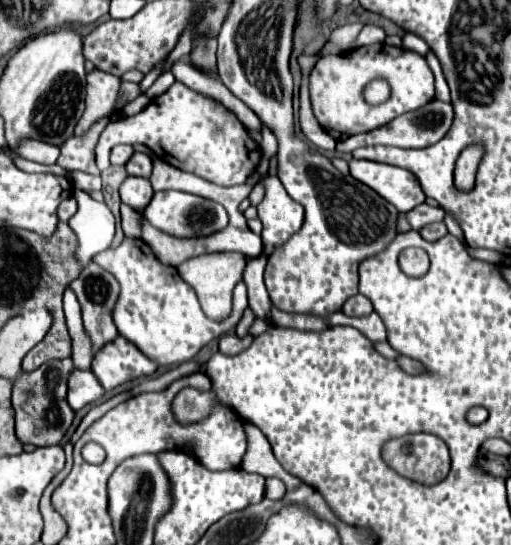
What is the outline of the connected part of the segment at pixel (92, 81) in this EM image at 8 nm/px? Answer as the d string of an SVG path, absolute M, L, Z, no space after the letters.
M93 70L91 74L87 74L87 108L79 124L75 126L75 136L83 136L95 122L99 122L101 118L111 118L115 114L119 84L121 80L117 76L101 70Z

